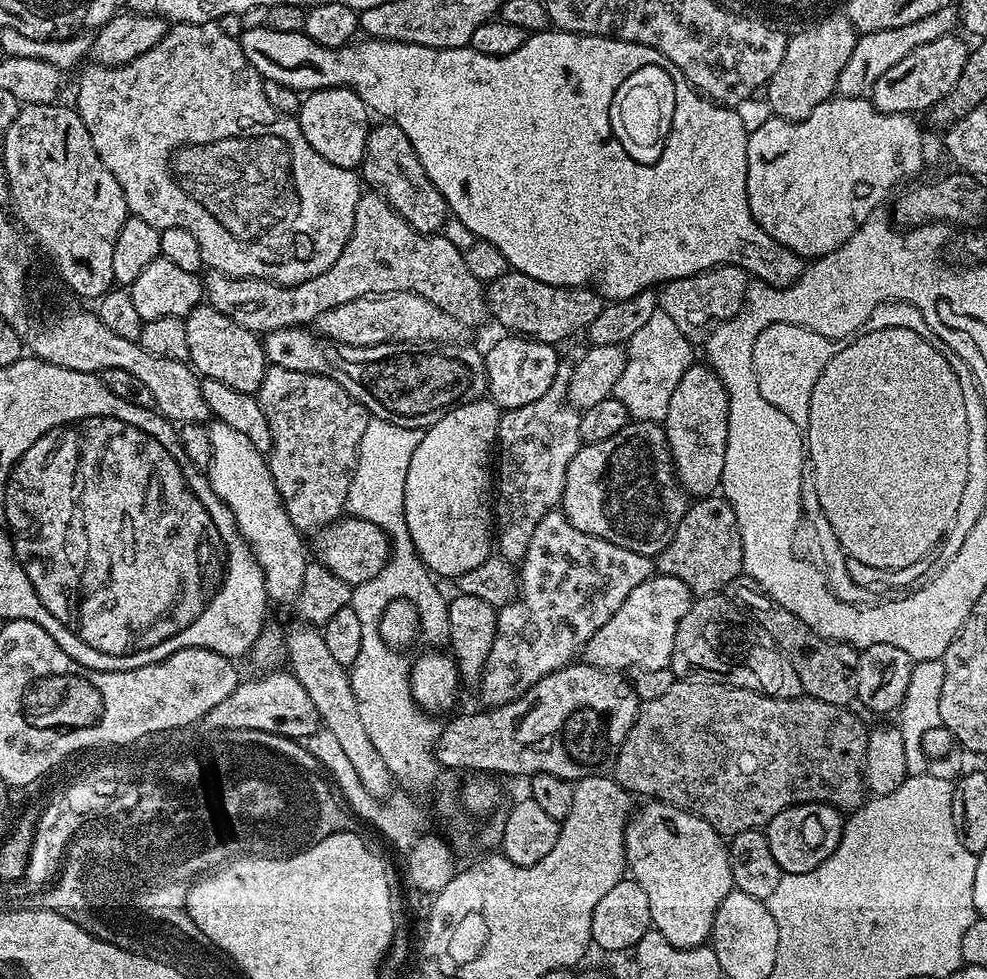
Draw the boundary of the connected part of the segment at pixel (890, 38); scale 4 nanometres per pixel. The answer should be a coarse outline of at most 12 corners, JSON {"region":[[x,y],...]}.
{"region":[[955,7],[863,33],[838,74],[842,96],[871,93],[910,50],[957,31]]}

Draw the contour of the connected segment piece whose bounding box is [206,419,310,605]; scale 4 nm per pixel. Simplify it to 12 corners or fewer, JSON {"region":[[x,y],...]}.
{"region":[[213,419],[206,475],[291,605],[310,563],[265,453]]}

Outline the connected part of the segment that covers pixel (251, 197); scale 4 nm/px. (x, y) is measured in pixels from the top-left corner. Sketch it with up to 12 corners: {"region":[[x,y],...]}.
{"region":[[216,22],[80,76],[131,215],[318,278],[361,177]]}

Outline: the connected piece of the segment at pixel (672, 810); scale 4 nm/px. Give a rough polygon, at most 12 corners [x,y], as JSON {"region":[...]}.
{"region":[[648,800],[624,831],[652,928],[679,948],[712,935],[734,891],[725,837]]}

